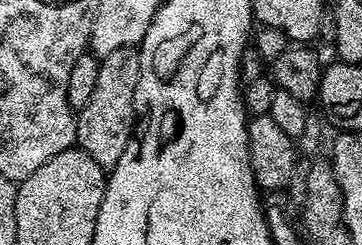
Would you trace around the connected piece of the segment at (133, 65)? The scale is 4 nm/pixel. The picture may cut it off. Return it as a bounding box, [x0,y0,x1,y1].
[76,48,140,171]

